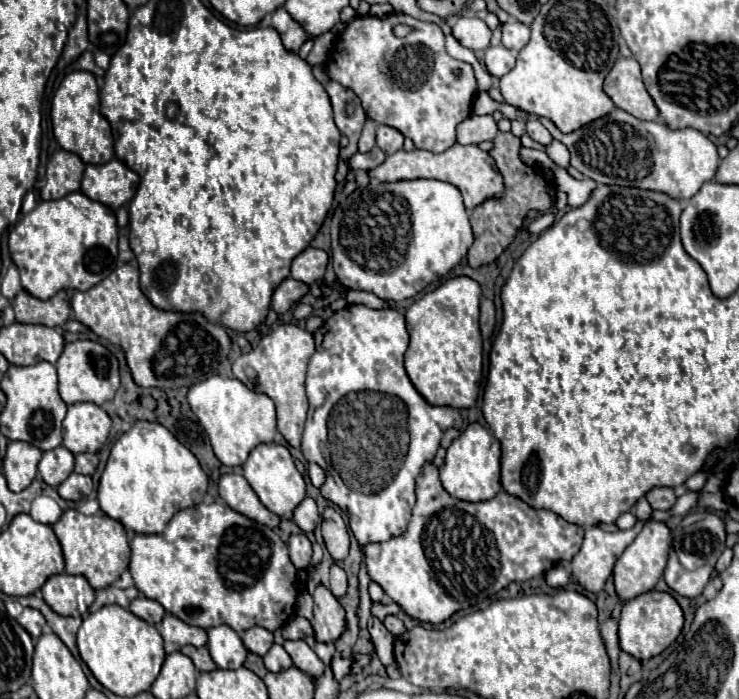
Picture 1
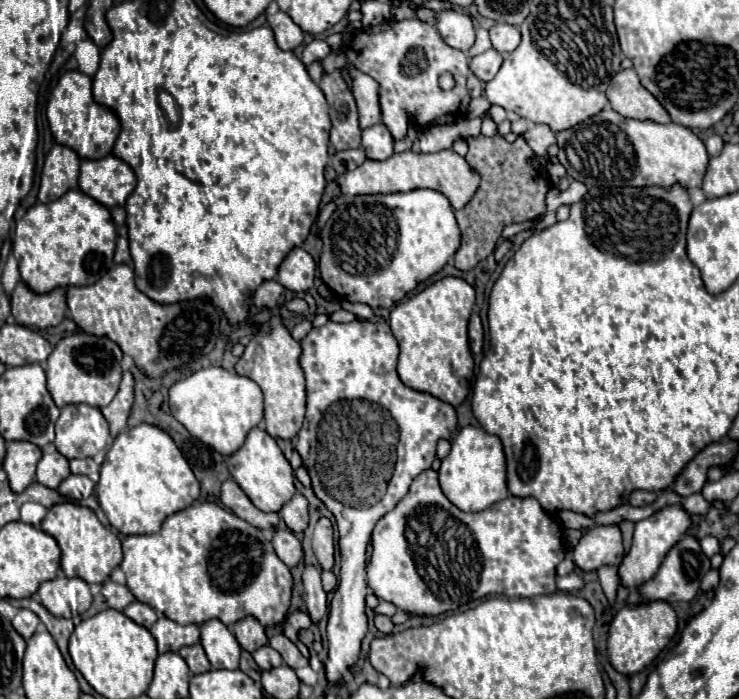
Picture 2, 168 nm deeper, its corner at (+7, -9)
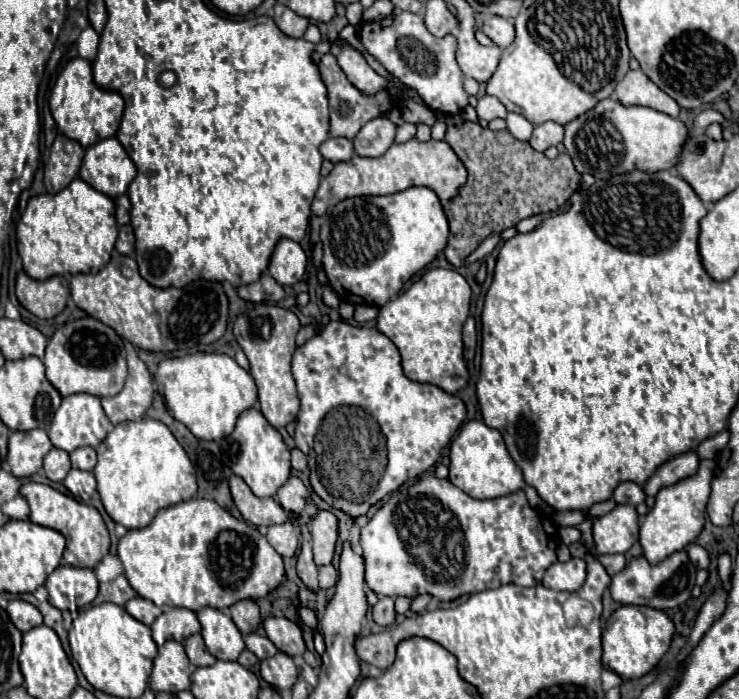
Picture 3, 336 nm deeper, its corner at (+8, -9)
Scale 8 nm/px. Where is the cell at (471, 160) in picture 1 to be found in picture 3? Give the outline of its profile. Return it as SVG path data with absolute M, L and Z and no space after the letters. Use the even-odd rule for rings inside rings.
M411 139L407 143L393 143L385 155L377 157L377 159L369 159L369 157L359 157L355 155L351 161L345 163L337 163L333 167L333 171L323 177L321 187L315 193L315 201L313 201L313 213L315 215L323 215L329 205L337 205L339 201L347 199L347 197L361 197L361 195L391 195L391 193L399 193L405 191L409 187L415 185L423 185L433 189L439 199L445 203L449 199L453 199L455 195L459 195L459 187L467 181L467 169L461 163L461 159L455 155L455 151L451 151L451 145L445 141L427 141L421 143L417 139Z

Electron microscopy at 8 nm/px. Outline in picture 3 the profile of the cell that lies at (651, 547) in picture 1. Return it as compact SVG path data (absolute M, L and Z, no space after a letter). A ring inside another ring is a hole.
M703 459L699 463L699 469L693 477L687 477L671 487L665 487L657 493L653 509L647 513L647 517L641 523L639 529L639 543L643 549L643 557L649 563L661 563L667 555L685 549L691 541L697 539L697 535L703 529L705 523L705 503L711 489L711 477L713 477L713 461Z

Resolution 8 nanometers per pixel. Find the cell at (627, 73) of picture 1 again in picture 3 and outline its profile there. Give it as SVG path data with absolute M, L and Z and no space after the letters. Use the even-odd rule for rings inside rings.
M629 71L615 87L615 95L619 103L625 107L641 105L641 107L651 107L655 111L661 111L669 117L679 117L679 105L663 93L643 71Z

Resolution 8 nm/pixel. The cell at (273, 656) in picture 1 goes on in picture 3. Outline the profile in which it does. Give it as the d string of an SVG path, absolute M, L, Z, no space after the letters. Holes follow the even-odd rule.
M251 633L251 635L245 635L245 645L247 649L257 657L257 659L269 659L271 655L277 655L277 647L263 635L259 633Z

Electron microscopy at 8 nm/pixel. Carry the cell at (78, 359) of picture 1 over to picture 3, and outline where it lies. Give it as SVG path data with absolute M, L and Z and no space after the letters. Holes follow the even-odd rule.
M81 317L57 329L49 339L43 363L49 383L61 393L61 397L69 397L73 393L113 397L123 389L127 377L123 339L111 327L93 317Z

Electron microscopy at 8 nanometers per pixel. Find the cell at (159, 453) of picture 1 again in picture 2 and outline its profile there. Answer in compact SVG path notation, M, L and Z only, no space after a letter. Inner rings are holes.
M140 423L132 429L122 431L114 439L100 467L100 481L96 485L96 491L98 491L98 503L106 513L108 521L112 523L112 527L116 527L122 535L148 535L160 531L160 523L168 515L182 511L184 507L190 507L200 495L200 483L194 477L182 451L172 441L172 437L166 431L158 429L156 425Z

